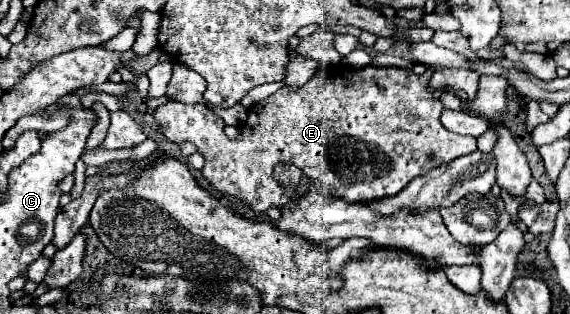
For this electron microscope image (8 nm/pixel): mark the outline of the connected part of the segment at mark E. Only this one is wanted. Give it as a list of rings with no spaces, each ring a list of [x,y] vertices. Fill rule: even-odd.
[[[373,64],[365,68],[341,68],[329,76],[317,76],[310,79],[299,90],[281,88],[269,98],[261,100],[249,110],[245,124],[241,126],[239,140],[229,140],[223,132],[223,120],[205,108],[205,104],[181,104],[167,102],[153,110],[153,118],[159,124],[159,130],[175,144],[191,142],[205,156],[203,176],[219,190],[223,196],[235,196],[245,200],[257,212],[265,212],[269,206],[285,206],[287,194],[279,188],[279,182],[273,178],[273,166],[279,160],[291,162],[303,170],[305,176],[317,180],[317,192],[333,194],[345,198],[347,202],[363,200],[381,200],[401,192],[413,178],[427,174],[429,170],[449,164],[453,158],[471,154],[477,150],[475,138],[455,134],[441,126],[441,110],[445,108],[435,92],[429,88],[431,70],[417,76],[411,70],[401,68],[375,68]],[[375,154],[383,156],[383,164],[375,162]]]

